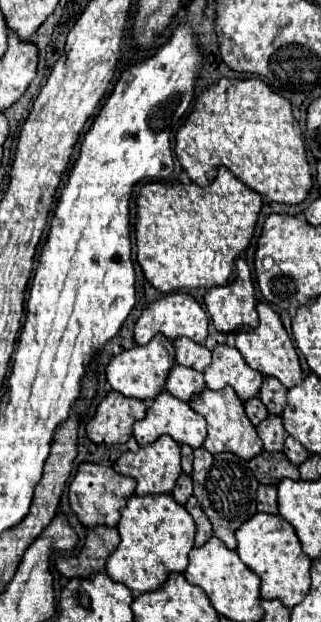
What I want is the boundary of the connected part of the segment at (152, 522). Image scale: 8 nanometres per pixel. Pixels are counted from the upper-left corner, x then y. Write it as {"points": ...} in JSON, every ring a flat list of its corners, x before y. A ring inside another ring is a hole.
{"points":[[169,494,131,496,121,510,119,548,109,556,105,572,111,580,125,584,133,592,153,592,167,580,171,572,185,572,187,554,195,540,195,522,191,514,177,504]]}

